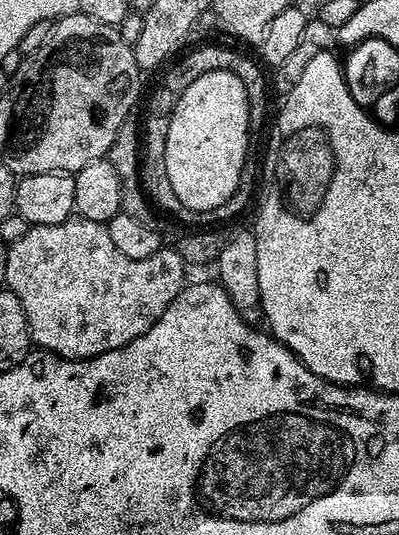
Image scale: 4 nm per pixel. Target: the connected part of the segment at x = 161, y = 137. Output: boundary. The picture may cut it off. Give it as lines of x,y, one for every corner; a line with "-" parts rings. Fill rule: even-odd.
201,45
198,49
191,50
190,53
184,53
182,52
160,74
160,76
162,75
161,82
154,87
147,97
153,102
153,117
144,117
149,120
149,169
141,169
143,188
146,194
153,195
154,202
158,206
161,204
165,209
174,208
175,198
165,170
165,144
167,143
169,116
161,117
161,113
172,113
177,96
191,83
195,83
195,79
199,79
199,75
207,75
207,71
231,71
231,75
235,75
239,79
239,83
243,83
243,87
247,91
250,126
257,127
257,125
264,123
265,108
269,105
270,90
267,88
267,77
261,74
262,66
256,60
253,62
251,58
244,57
243,54
236,53
235,50
228,49
225,45
-
265,85
267,90
265,90

